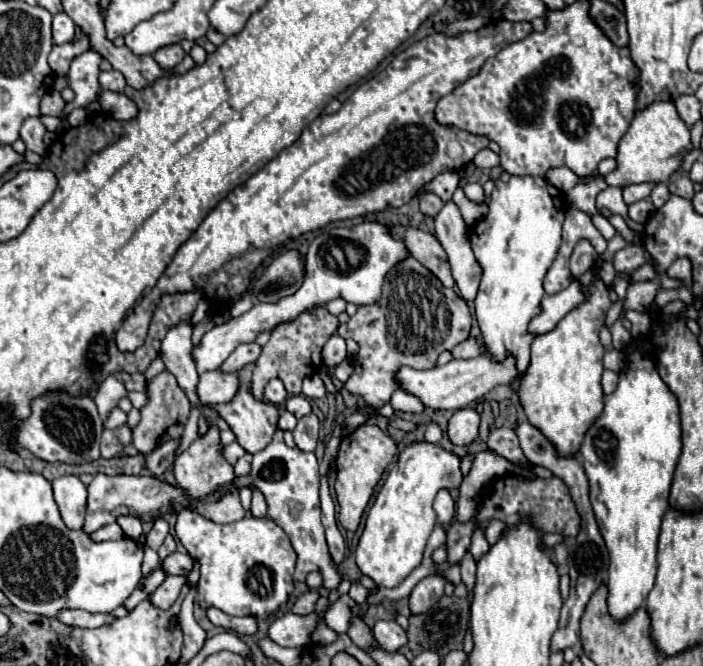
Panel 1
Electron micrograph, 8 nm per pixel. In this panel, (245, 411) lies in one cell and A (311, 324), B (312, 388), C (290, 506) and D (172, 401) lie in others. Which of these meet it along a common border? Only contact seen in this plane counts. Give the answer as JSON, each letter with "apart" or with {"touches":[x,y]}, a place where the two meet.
{"A":{"touches":[253,396]},"B":"apart","C":{"touches":[267,444]},"D":"apart"}

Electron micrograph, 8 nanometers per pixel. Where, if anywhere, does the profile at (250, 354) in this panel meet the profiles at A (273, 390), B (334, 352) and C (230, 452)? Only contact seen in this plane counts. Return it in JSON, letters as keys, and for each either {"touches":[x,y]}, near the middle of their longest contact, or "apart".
{"A":"apart","B":"apart","C":"apart"}

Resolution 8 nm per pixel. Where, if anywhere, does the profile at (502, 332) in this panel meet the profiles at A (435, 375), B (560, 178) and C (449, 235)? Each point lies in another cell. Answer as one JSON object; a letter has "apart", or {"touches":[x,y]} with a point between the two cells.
{"A":{"touches":[506,357]},"B":{"touches":[553,185]},"C":{"touches":[477,263]}}

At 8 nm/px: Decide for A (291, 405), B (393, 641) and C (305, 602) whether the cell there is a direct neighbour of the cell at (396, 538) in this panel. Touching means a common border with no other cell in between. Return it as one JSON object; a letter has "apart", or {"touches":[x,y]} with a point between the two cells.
{"A":"apart","B":"apart","C":"apart"}

